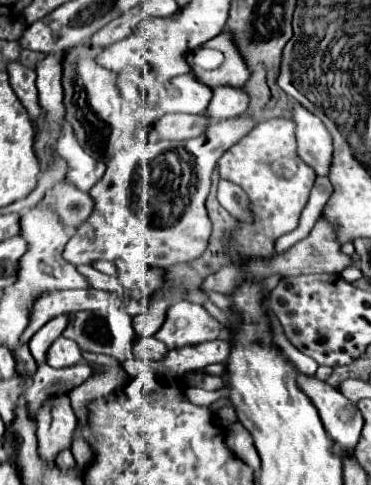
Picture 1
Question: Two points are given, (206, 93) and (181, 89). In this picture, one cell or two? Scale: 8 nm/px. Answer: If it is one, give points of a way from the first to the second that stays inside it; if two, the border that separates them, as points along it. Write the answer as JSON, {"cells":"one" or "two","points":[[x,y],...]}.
{"cells":"one","points":[[189,87]]}

